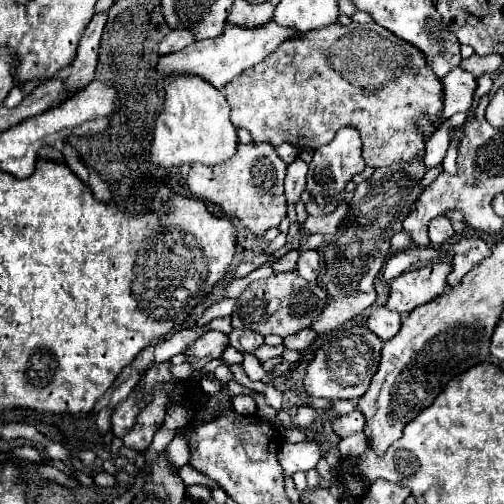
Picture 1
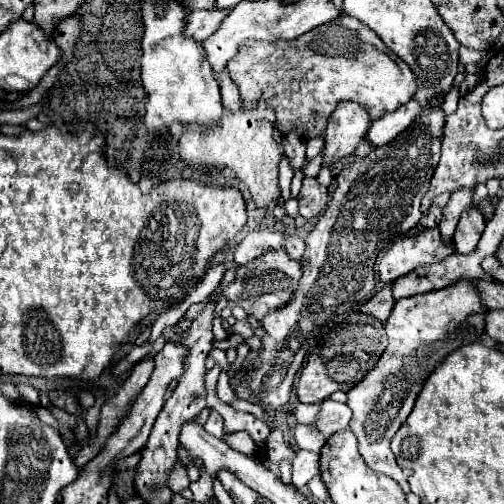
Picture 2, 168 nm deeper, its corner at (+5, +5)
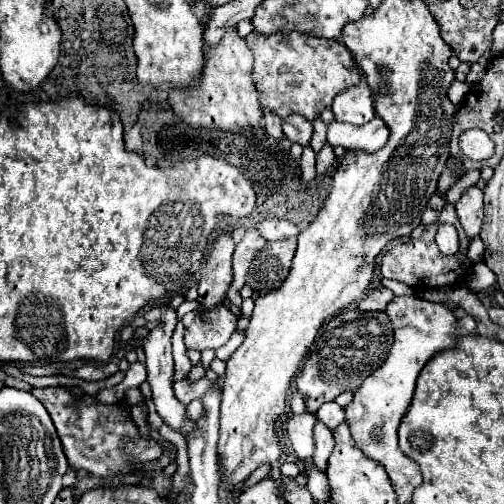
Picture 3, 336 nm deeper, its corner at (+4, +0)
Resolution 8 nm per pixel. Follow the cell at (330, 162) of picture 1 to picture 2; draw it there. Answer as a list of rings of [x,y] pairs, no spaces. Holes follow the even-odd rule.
[[[341,102],[329,118],[329,126],[325,132],[323,164],[349,158],[355,152],[355,148],[363,142],[367,128],[369,114],[365,106],[357,102]]]

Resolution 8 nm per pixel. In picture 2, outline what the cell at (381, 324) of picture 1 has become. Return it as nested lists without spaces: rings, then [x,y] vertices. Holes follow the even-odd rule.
[[[385,286],[377,294],[373,294],[365,304],[361,304],[361,312],[381,318],[381,322],[385,322],[393,310],[393,304],[395,304],[395,298],[391,294],[391,288]]]

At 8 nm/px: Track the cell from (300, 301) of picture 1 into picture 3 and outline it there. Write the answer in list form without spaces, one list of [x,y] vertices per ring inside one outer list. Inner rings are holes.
[[[296,239],[268,243],[250,263],[246,285],[252,287],[252,291],[258,295],[276,291],[282,285],[282,281],[286,281],[294,251]]]

